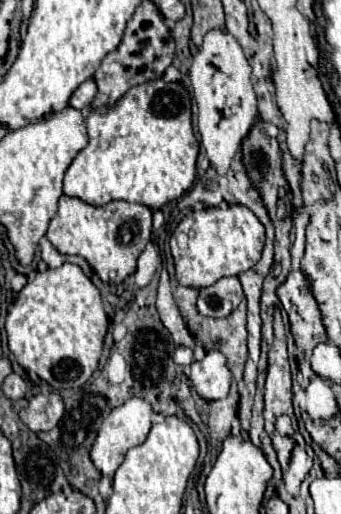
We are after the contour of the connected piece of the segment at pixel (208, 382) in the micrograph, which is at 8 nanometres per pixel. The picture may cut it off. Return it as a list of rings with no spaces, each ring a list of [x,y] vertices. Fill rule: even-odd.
[[[207,352],[201,362],[191,364],[189,380],[195,392],[207,402],[225,398],[231,386],[231,374],[225,366],[225,356],[221,352]]]

